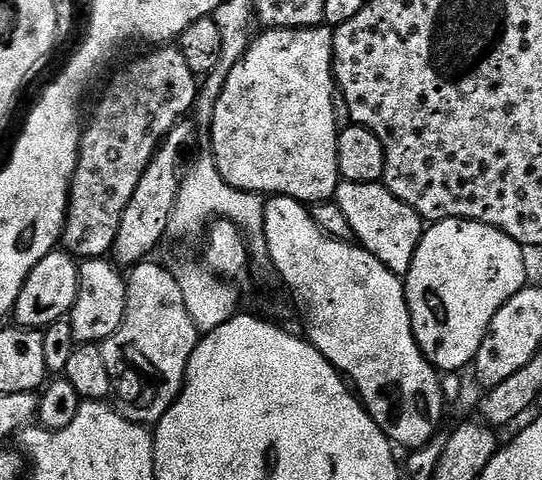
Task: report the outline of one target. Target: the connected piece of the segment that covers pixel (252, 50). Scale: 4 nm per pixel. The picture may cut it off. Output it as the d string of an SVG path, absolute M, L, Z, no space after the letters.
M324 24L321 26L310 26L309 28L297 28L296 30L273 30L270 28L262 31L263 35L256 37L248 46L245 56L229 72L225 80L225 88L217 100L217 108L213 112L209 129L211 129L211 150L213 161L217 172L229 184L238 190L244 190L250 194L261 194L264 196L278 196L281 198L296 198L304 204L325 202L335 197L335 189L341 181L339 169L337 168L337 140L339 129L337 120L333 120L333 96L337 93L337 83L333 77L333 63L335 61L335 36L332 27Z

